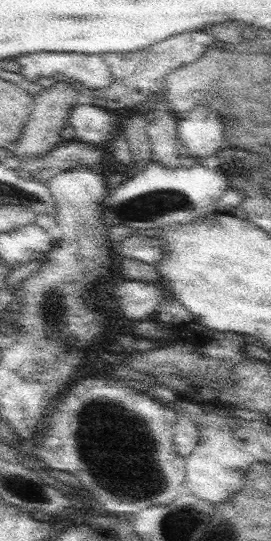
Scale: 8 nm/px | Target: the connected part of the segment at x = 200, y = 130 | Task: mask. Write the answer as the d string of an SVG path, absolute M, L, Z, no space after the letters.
M207 103L197 105L191 113L179 117L179 141L183 151L189 151L195 157L209 157L213 155L217 149L223 149L223 123L219 121L219 115L215 113L215 109Z

